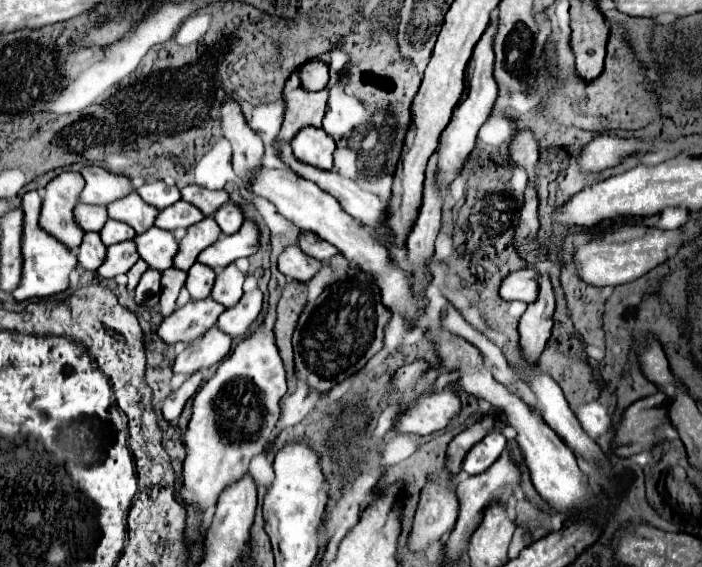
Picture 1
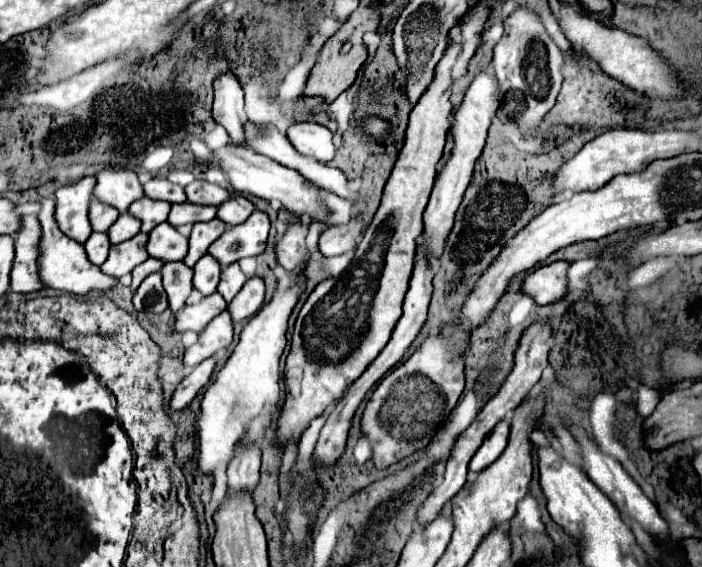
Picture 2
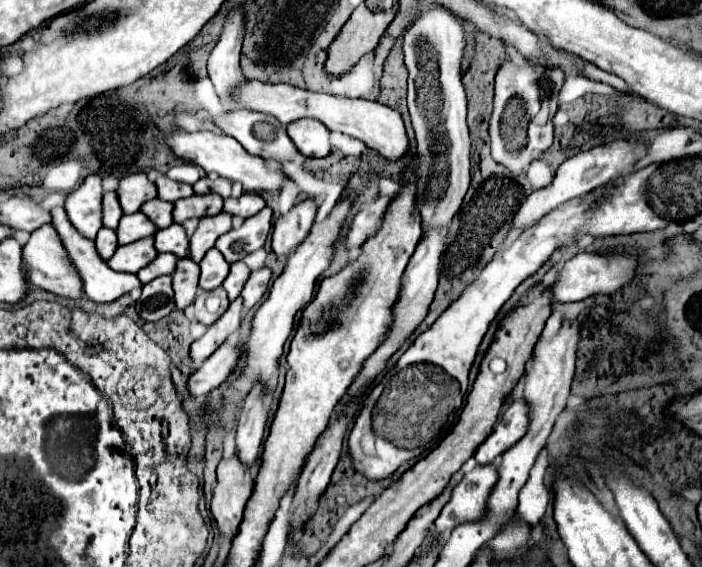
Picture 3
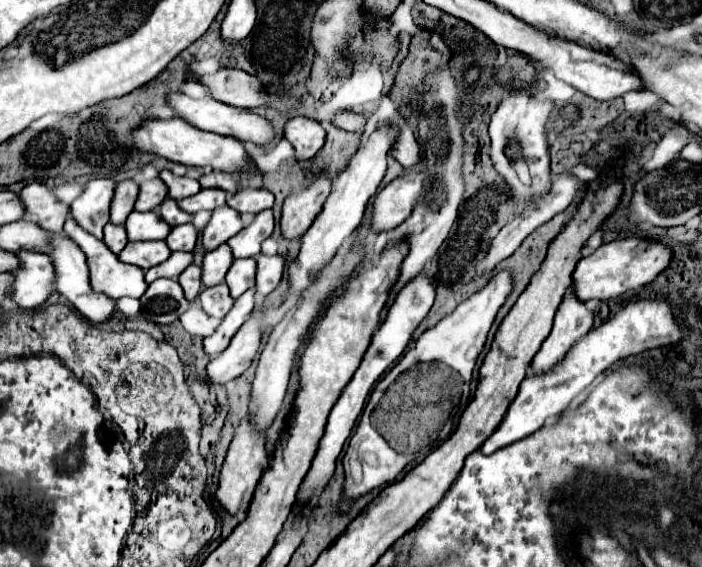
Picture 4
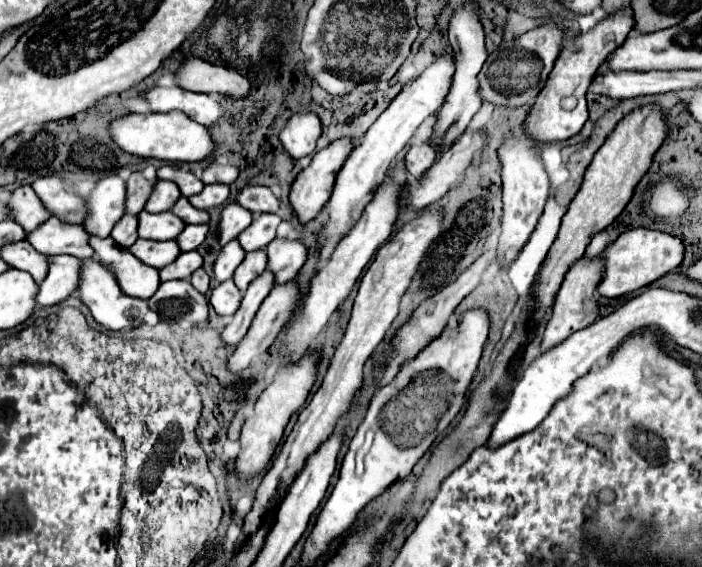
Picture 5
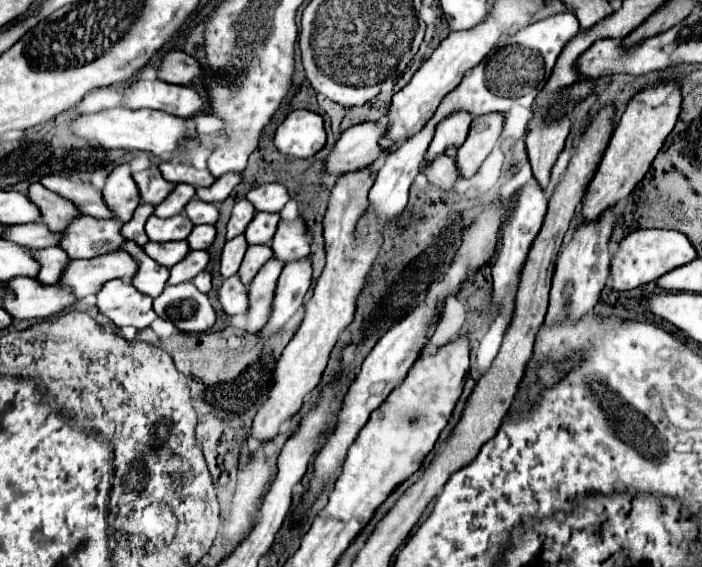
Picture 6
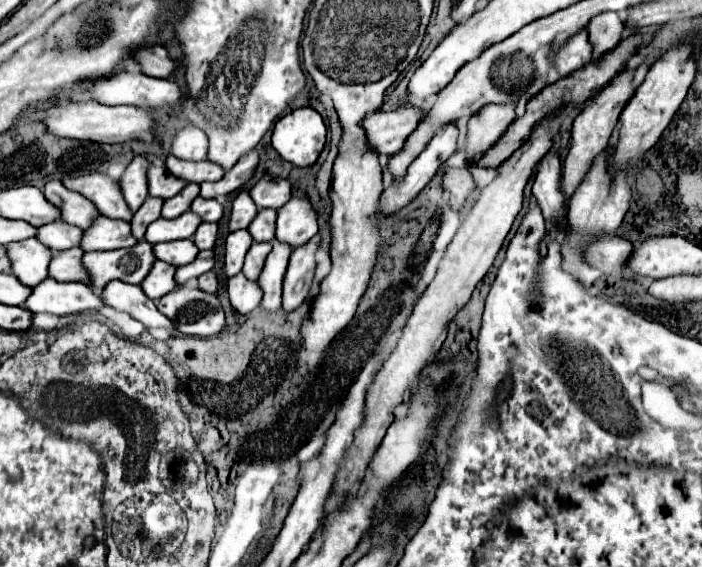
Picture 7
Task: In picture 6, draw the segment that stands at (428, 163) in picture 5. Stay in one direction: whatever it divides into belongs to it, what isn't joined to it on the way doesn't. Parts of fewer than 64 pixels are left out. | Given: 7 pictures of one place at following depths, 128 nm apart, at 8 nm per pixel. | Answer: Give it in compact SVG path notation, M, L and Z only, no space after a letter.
M438 156L432 164L422 166L422 172L428 178L428 182L432 182L442 190L454 190L454 184L460 176L456 162L450 156Z

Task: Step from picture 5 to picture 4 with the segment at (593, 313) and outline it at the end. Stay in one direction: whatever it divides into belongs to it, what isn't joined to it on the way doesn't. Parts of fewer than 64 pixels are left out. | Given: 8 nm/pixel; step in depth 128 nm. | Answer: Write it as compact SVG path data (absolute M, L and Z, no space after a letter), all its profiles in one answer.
M570 286L556 312L554 328L552 328L550 336L542 342L542 348L538 350L538 354L532 360L534 374L546 372L548 368L552 368L556 364L556 360L564 358L566 352L576 344L576 340L590 332L592 322L594 322L592 310L588 310L584 306L584 302L576 300L576 294Z

